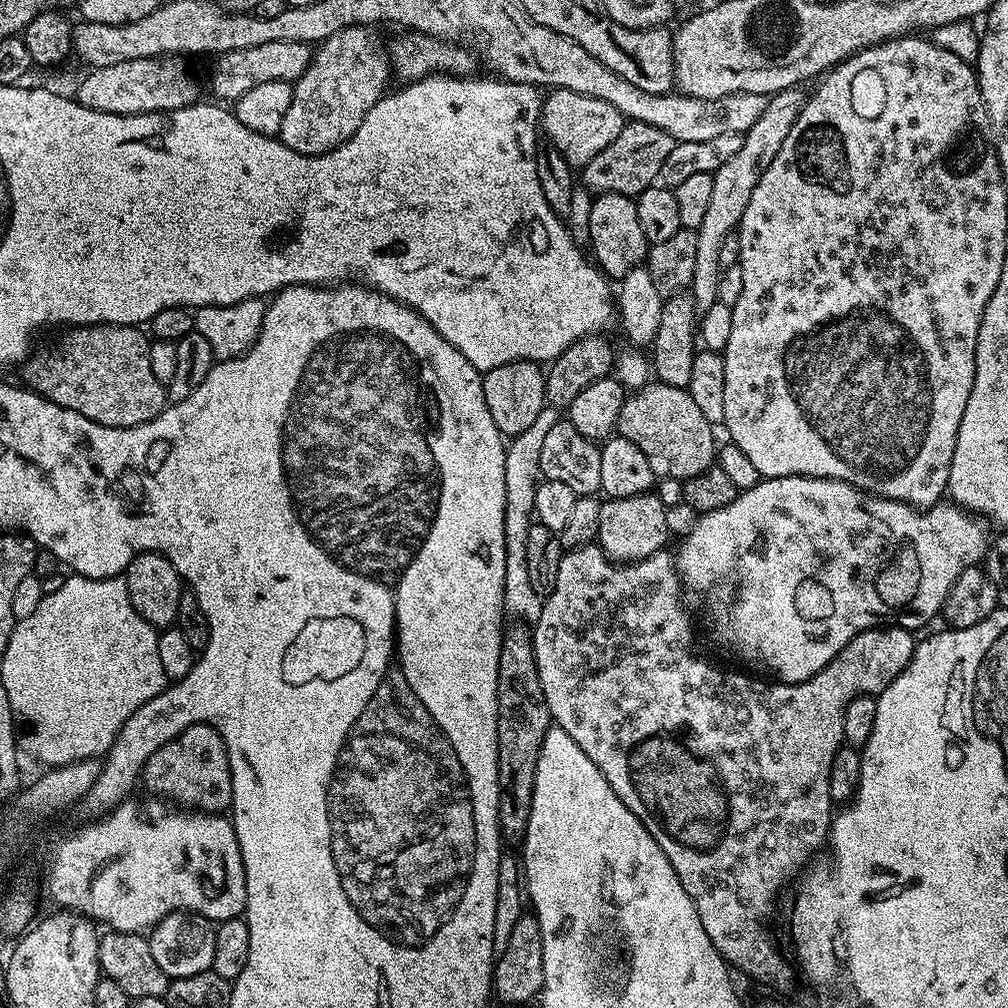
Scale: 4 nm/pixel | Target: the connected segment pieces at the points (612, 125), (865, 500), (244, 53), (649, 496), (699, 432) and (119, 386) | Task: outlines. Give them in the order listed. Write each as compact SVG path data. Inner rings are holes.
M565 88L549 91L543 97L540 109L540 124L543 135L544 132L548 135L545 136L547 143L553 144L562 158L566 158L566 162L576 170L583 169L590 158L594 158L594 154L606 150L606 146L610 146L610 142L622 134L625 123L623 114L614 110L610 102L602 102L602 98L590 98Z
M783 476L782 478L764 478L753 488L743 489L726 506L718 510L710 510L695 517L696 525L684 536L680 549L674 552L676 568L680 571L680 582L685 593L700 599L704 607L704 616L712 623L712 632L716 640L726 647L732 648L736 656L741 656L750 663L765 664L773 672L777 681L785 684L797 684L809 680L818 670L822 670L854 638L867 628L878 628L881 625L895 626L917 630L923 624L941 615L946 598L958 582L958 578L967 568L977 567L987 557L990 547L989 525L981 517L965 512L959 504L941 502L933 504L927 510L913 508L901 500L887 500L881 496L872 496L868 492L855 488L841 480L827 480L817 476Z
M266 42L262 46L217 55L212 68L212 92L217 97L213 97L220 102L235 102L253 86L262 86L262 82L294 82L312 61L313 51L313 45L302 42Z
M655 491L634 494L630 498L608 498L598 510L596 540L604 555L621 564L645 560L661 551L668 540L668 512Z
M649 382L625 395L616 432L646 454L650 470L661 481L689 480L713 467L718 460L718 439L712 433L714 425L698 410L687 388Z
M89 324L87 326L68 326L61 332L64 333L57 340L50 341L45 348L37 347L24 361L22 371L24 371L25 381L23 380L23 383L31 391L37 392L38 395L44 396L50 402L54 402L66 410L74 410L78 414L82 414L82 418L90 418L90 422L98 422L102 426L110 426L111 428L133 428L139 424L150 422L158 413L164 411L166 407L166 388L165 385L158 382L158 378L154 378L154 370L150 370L150 340L147 335L144 337L140 333L143 331L139 327L131 324Z

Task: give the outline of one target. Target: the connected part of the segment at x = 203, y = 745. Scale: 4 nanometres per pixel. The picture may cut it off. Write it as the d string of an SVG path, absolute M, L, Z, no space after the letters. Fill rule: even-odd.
M198 722L150 754L142 773L142 784L148 787L149 793L173 805L209 814L227 813L232 807L228 747L213 728Z

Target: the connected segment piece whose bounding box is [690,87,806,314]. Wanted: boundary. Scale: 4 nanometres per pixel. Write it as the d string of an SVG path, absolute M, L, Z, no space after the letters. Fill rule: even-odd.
M799 87L787 88L775 93L769 99L762 116L754 122L748 132L743 134L742 146L738 146L738 154L726 162L719 170L712 173L714 190L706 215L702 217L702 226L694 231L698 242L698 251L694 261L694 278L690 289L697 313L706 314L710 306L718 303L718 282L722 271L722 242L739 229L740 219L750 203L750 194L754 194L754 186L758 186L758 178L766 174L766 166L774 162L774 154L782 150L782 142L786 142L786 134L790 134L790 126L799 118L804 110L805 93L800 93Z

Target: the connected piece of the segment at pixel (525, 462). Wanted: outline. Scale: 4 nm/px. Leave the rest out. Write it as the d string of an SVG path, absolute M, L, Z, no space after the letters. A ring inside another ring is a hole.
M546 406L542 414L538 414L538 422L530 426L530 430L522 430L522 434L511 437L506 448L506 510L504 511L504 537L506 538L506 582L504 583L504 606L509 613L516 616L535 617L538 611L538 594L534 586L530 586L530 578L526 571L526 534L530 534L530 526L534 523L534 498L536 485L541 479L540 451L542 441L550 426L554 426L562 416L555 407Z

